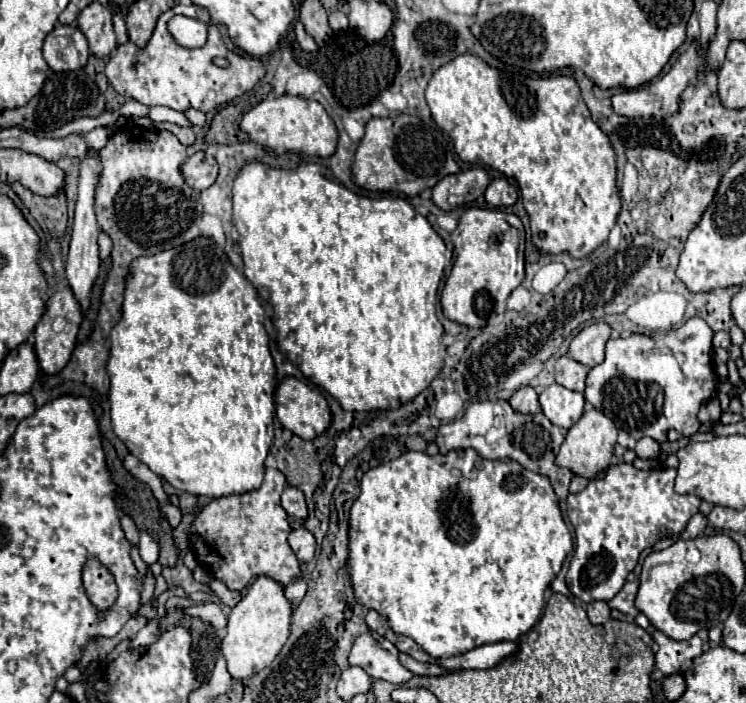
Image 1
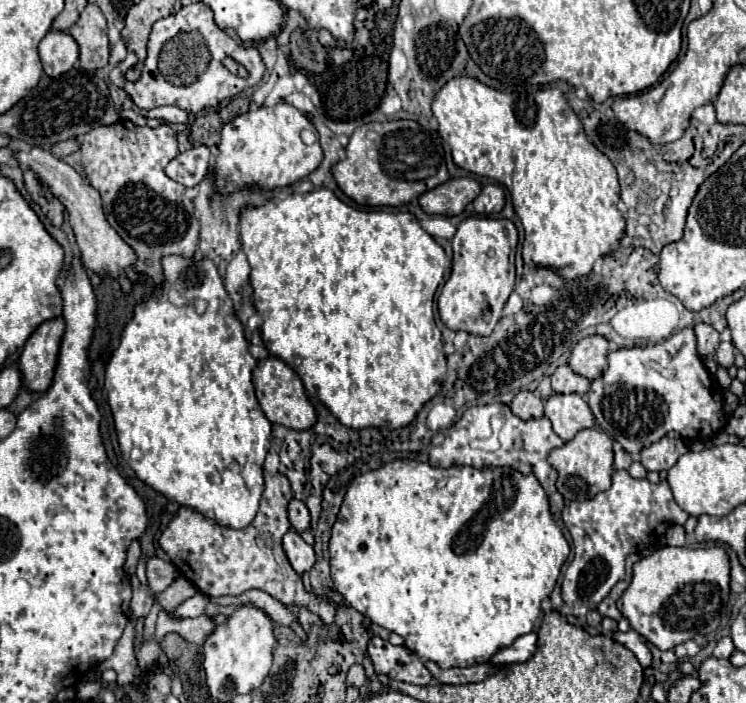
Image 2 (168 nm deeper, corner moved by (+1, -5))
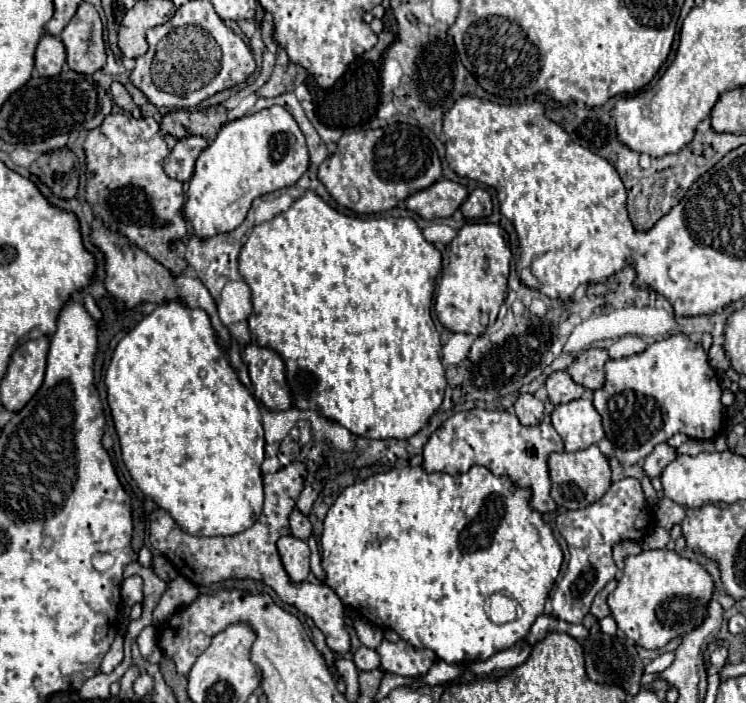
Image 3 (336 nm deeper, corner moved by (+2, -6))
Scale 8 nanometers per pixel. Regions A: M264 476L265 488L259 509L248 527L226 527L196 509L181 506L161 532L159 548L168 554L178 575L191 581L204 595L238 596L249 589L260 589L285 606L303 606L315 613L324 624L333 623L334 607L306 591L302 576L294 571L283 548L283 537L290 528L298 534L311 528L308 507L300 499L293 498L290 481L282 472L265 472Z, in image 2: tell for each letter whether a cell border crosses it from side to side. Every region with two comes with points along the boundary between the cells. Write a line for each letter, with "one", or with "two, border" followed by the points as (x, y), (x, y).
A: two, border (293, 498), (286, 506), (291, 527)

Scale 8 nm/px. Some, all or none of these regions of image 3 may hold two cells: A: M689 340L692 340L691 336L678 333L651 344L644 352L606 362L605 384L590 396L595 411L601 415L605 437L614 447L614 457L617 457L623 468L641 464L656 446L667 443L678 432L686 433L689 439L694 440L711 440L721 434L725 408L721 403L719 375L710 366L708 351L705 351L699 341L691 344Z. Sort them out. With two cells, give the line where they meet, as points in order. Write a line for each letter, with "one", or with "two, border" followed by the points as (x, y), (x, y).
A: one

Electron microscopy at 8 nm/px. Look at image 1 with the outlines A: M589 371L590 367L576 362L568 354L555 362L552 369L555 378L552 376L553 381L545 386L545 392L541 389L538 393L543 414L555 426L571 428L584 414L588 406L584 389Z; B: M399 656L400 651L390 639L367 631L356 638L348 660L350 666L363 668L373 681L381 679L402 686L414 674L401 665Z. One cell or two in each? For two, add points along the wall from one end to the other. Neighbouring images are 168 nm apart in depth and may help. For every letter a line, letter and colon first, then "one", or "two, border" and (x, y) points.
A: two, border (552, 381), (568, 387), (583, 393)
B: one

